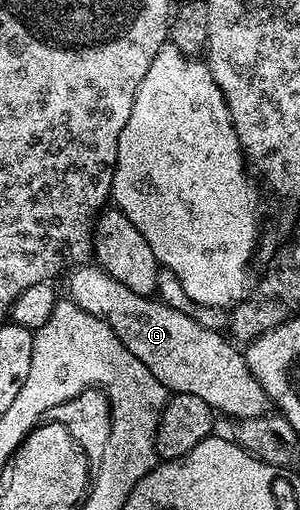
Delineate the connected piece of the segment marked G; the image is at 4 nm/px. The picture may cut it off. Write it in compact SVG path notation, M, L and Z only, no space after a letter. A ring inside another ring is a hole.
M91 263L71 269L66 279L67 299L98 319L105 320L122 342L122 346L126 346L126 350L130 350L130 354L134 354L134 358L138 358L138 362L142 362L142 366L146 366L146 370L150 370L150 374L154 374L154 378L158 378L158 382L162 382L169 393L194 394L194 398L202 398L202 402L206 402L217 413L225 412L228 416L236 416L237 421L262 416L269 411L270 401L266 390L262 390L258 378L254 378L254 374L248 369L243 351L239 347L236 349L237 345L227 335L224 337L219 331L200 325L193 316L170 307L159 298L134 294L134 290L122 286L122 282L115 280L110 273L103 272L99 266Z

